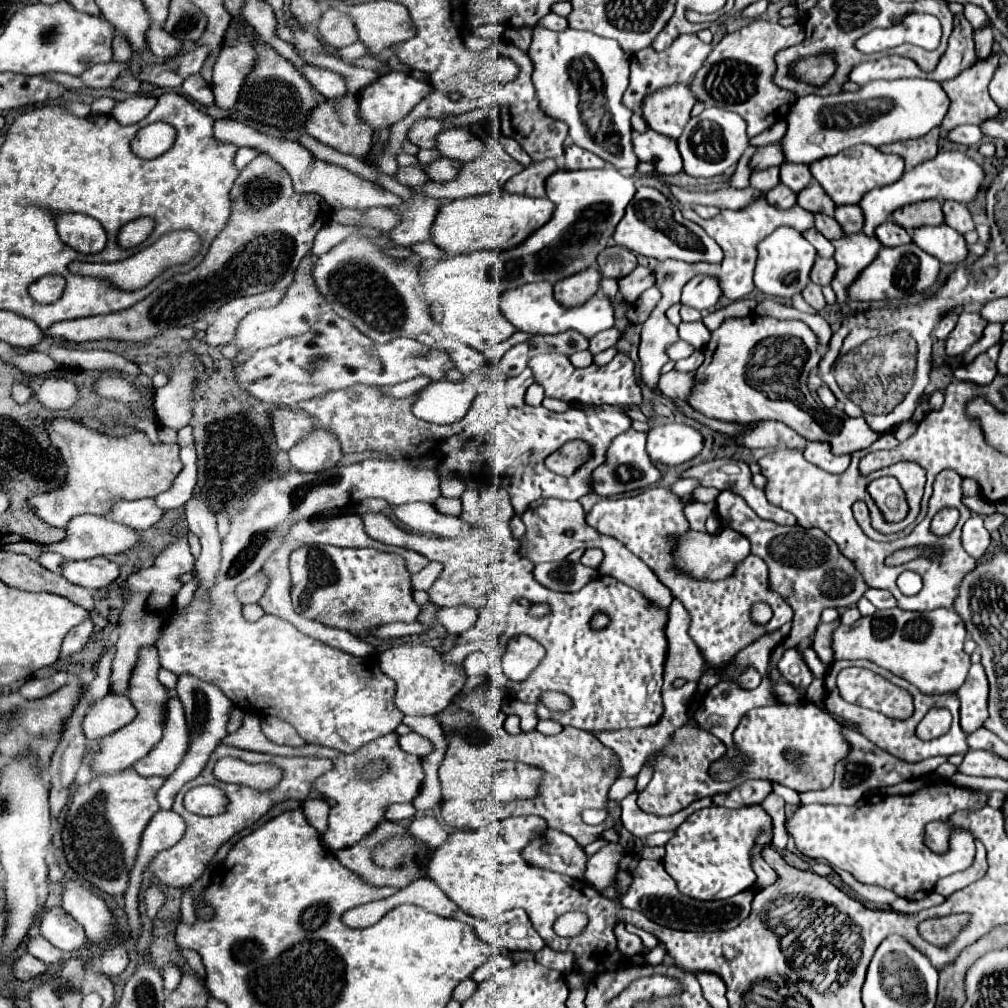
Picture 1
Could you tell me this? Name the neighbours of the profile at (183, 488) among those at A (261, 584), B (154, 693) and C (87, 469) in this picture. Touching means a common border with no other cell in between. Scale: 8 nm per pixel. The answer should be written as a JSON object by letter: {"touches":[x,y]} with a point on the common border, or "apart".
{"A":"apart","B":"apart","C":{"touches":[177,474]}}

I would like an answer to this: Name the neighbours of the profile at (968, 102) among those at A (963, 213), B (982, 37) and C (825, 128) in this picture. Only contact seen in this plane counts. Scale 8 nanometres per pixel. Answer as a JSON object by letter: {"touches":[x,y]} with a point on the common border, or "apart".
{"A":"apart","B":{"touches":[987,56]},"C":{"touches":[948,103]}}

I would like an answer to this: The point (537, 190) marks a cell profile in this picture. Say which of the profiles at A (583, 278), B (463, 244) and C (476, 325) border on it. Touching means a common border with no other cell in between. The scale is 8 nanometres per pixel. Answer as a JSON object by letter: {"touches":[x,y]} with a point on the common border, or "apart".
{"A":"apart","B":{"touches":[524,195]},"C":{"touches":[547,178]}}

